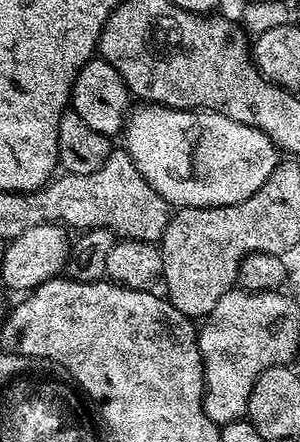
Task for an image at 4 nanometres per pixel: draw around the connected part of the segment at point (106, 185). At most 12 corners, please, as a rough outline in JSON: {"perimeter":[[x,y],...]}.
{"perimeter":[[125,149],[22,194],[31,226],[157,243],[170,203]]}

